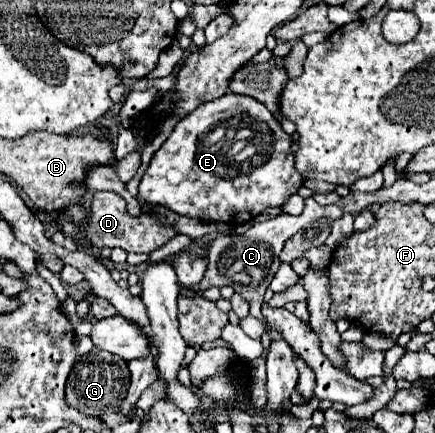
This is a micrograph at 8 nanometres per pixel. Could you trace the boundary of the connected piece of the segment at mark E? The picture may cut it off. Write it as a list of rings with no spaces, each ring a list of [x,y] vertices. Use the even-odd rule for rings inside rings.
[[[226,93],[214,103],[204,103],[186,115],[166,139],[166,143],[154,153],[142,183],[138,199],[152,205],[164,205],[184,217],[196,217],[210,223],[234,223],[242,225],[252,221],[268,207],[284,205],[290,195],[302,187],[302,177],[294,167],[292,137],[282,131],[280,123],[266,109],[264,103],[254,97]]]

